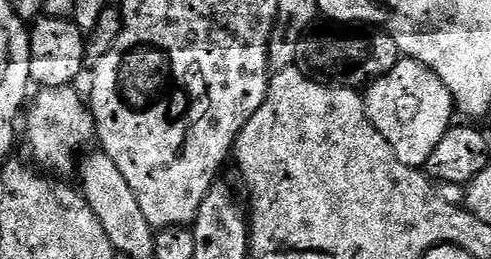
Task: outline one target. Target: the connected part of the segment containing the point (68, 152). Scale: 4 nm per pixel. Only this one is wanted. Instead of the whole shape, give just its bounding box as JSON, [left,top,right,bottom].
[26,85,97,180]

